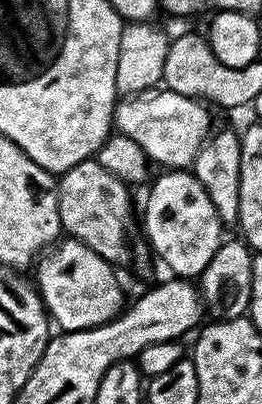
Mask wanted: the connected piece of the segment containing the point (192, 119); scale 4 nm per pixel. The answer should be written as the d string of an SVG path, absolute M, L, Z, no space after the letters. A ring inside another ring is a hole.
M148 90L118 99L115 128L140 146L154 165L162 164L165 170L185 170L211 135L208 110L200 99L168 90Z

